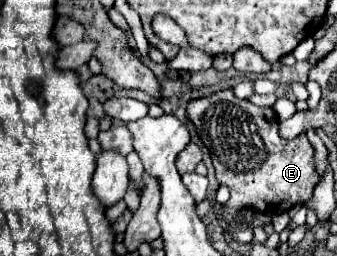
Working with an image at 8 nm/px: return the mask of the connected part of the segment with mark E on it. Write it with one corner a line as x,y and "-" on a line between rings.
222,89
208,97
192,99
188,103
188,117
196,125
202,143
210,149
218,183
230,189
230,199
224,208
228,221
242,208
278,215
306,203
312,195
318,183
312,145
306,135
298,135
292,141
280,137
270,107
256,107
246,99
238,99
232,89

